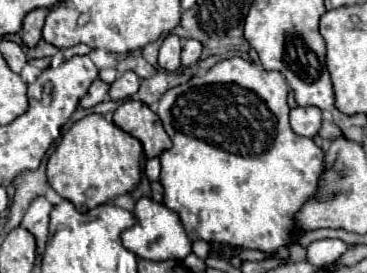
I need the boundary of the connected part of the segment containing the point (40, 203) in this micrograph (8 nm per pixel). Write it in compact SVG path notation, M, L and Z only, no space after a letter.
M37 197L37 199L29 205L29 209L27 209L27 213L25 213L23 221L21 221L21 225L23 225L27 231L31 231L31 233L35 235L35 239L37 239L37 253L39 253L39 257L41 257L41 253L43 253L43 249L45 249L45 243L47 243L51 209L53 209L53 205L51 205L45 197Z

